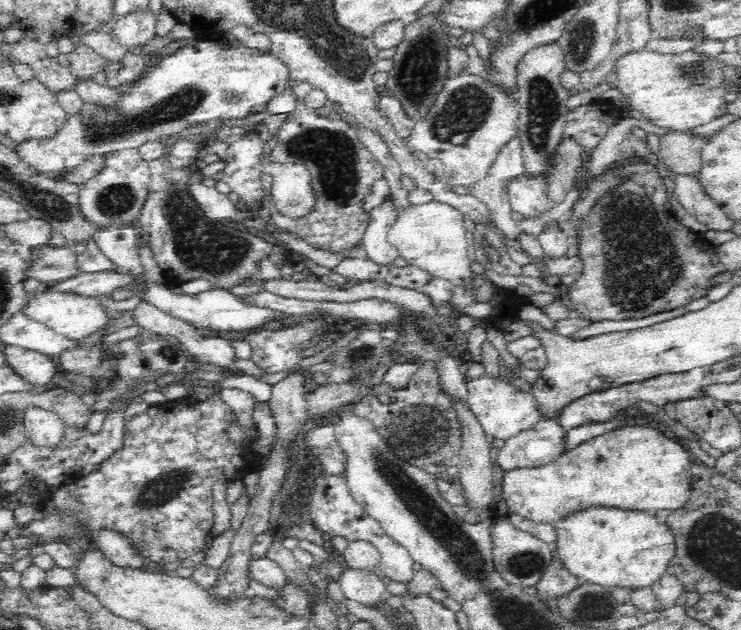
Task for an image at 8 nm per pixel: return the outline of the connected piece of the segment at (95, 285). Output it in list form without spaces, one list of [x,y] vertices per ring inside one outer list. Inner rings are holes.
[[[96,272],[80,273],[76,277],[59,281],[50,286],[53,289],[64,289],[66,292],[76,292],[85,296],[96,297],[98,295],[109,295],[116,288],[132,283],[133,276],[129,273],[119,272]]]

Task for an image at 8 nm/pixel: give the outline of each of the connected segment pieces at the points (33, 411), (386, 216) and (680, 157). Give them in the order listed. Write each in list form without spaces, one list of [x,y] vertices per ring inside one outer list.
[[[32,403],[23,408],[22,418],[28,438],[40,445],[56,444],[61,439],[61,434],[68,430],[55,412]]]
[[[392,196],[389,197],[388,201],[384,202],[382,206],[378,206],[376,209],[369,211],[370,221],[362,240],[362,248],[364,248],[364,252],[368,255],[367,260],[370,260],[370,263],[374,263],[374,265],[378,265],[379,268],[393,266],[394,260],[400,256],[396,248],[388,242],[390,230],[397,220],[395,212],[391,210],[390,200],[392,200]]]
[[[691,131],[664,132],[658,136],[658,154],[674,173],[694,175],[700,166],[699,150],[706,137]]]

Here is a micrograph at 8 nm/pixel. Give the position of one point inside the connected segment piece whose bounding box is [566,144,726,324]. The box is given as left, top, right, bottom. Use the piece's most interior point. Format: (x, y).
(623, 277)

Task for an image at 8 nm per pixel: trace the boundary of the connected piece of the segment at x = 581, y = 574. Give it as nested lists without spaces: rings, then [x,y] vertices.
[[[594,508],[574,514],[554,524],[553,527],[556,531],[556,540],[552,546],[557,559],[575,579],[580,579],[582,583],[588,585],[598,585],[607,589],[624,588],[630,591],[651,587],[667,570],[670,559],[674,556],[673,534],[652,514]]]

